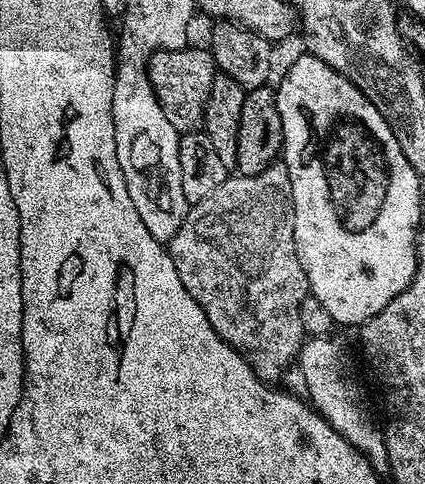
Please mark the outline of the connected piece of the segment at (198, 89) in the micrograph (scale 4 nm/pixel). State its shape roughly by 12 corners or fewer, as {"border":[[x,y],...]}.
{"border":[[207,48],[159,49],[148,78],[181,135],[203,126],[218,72]]}

